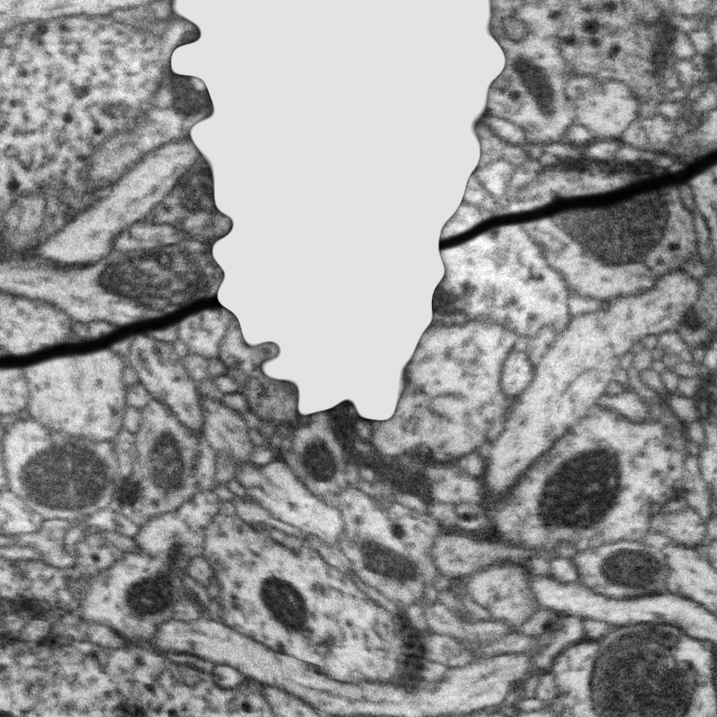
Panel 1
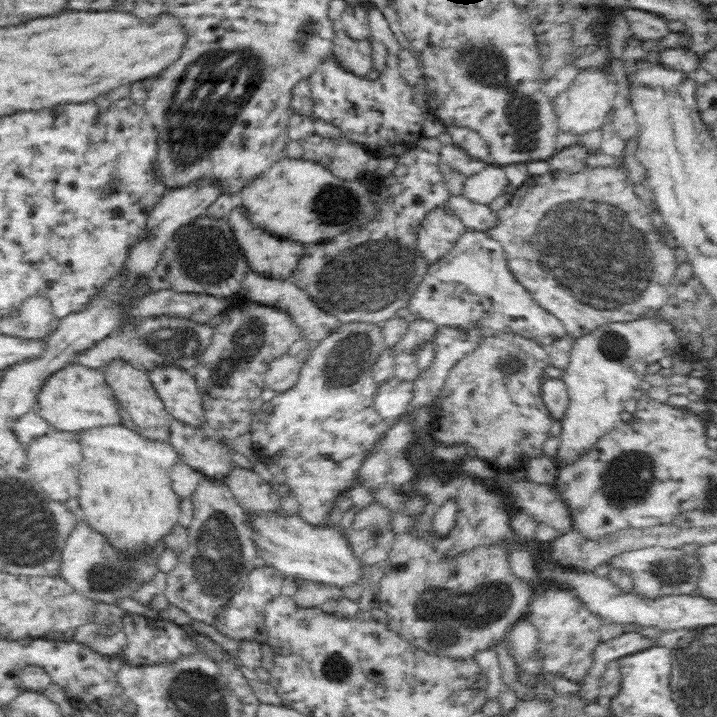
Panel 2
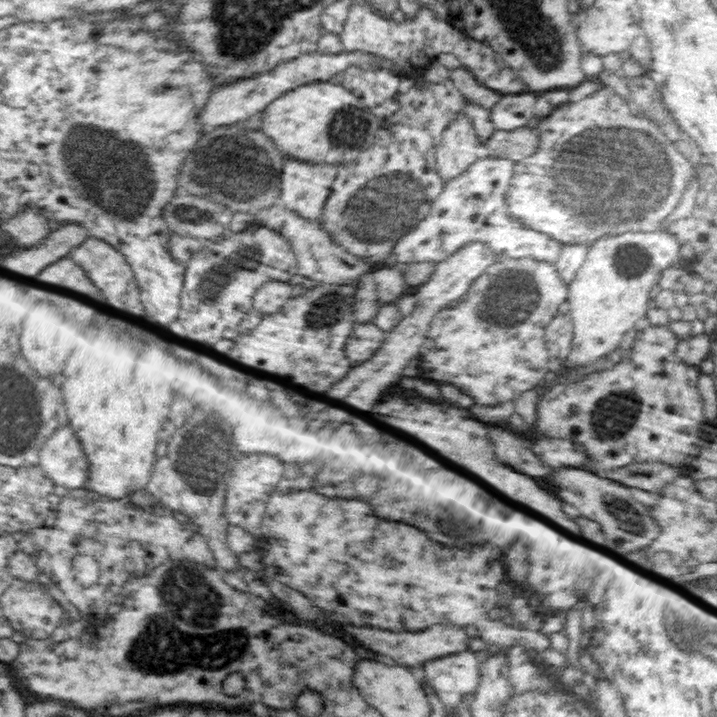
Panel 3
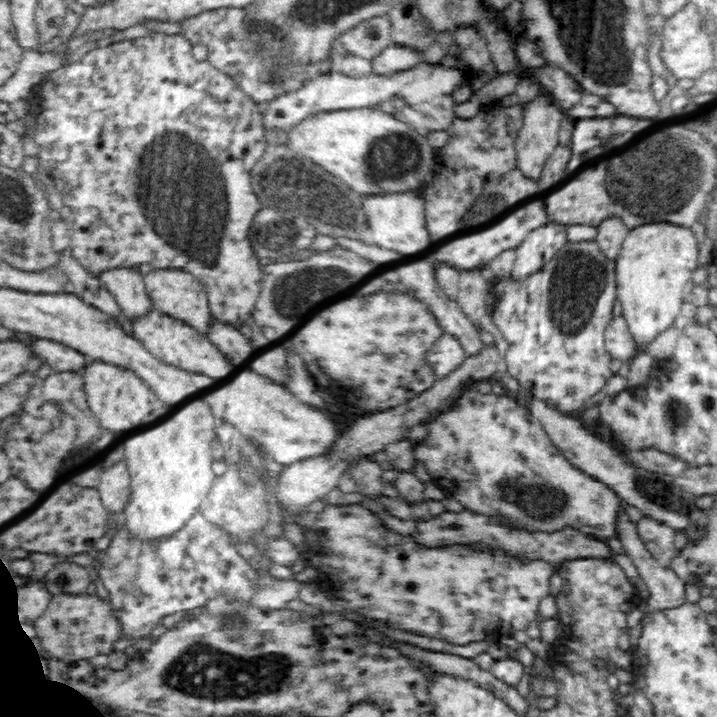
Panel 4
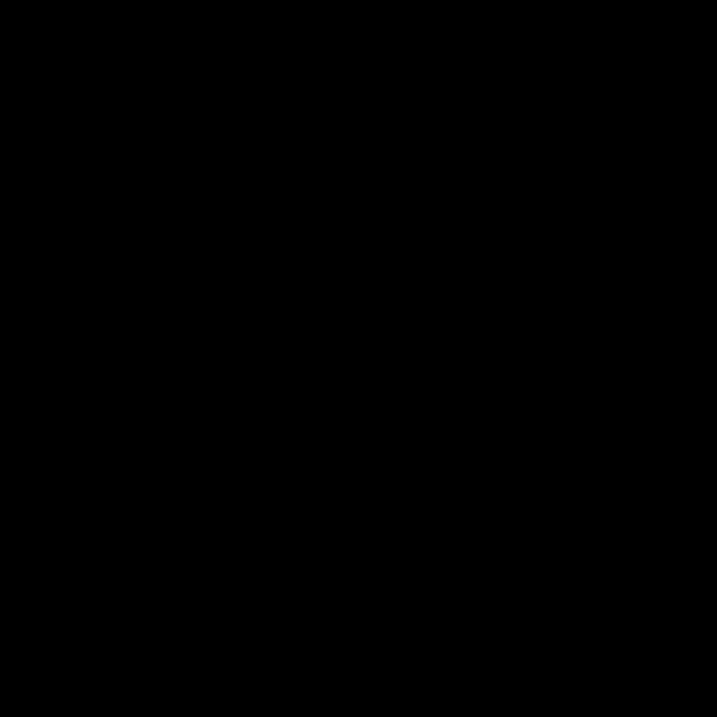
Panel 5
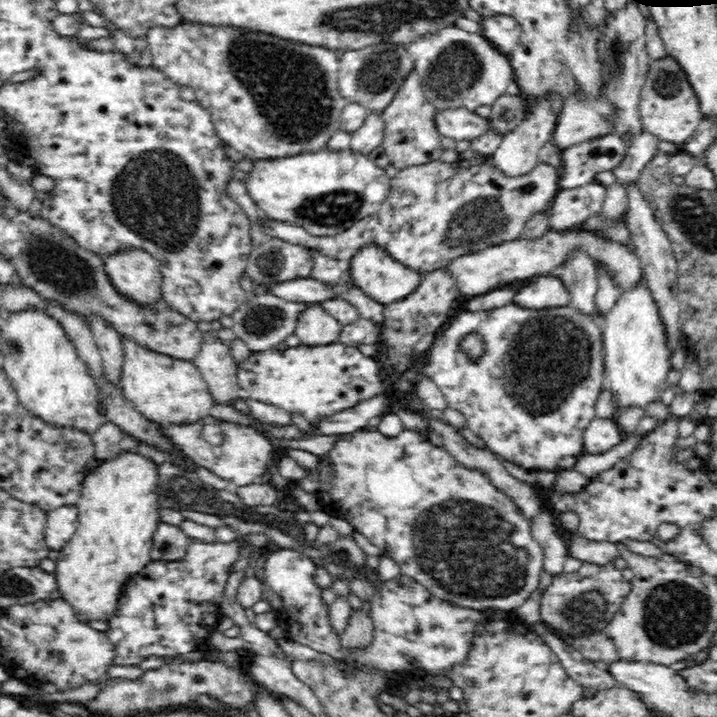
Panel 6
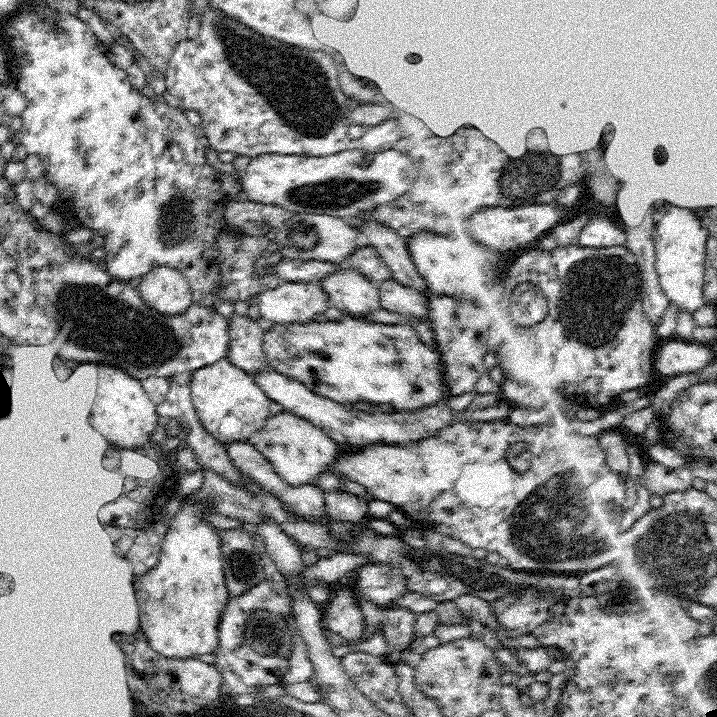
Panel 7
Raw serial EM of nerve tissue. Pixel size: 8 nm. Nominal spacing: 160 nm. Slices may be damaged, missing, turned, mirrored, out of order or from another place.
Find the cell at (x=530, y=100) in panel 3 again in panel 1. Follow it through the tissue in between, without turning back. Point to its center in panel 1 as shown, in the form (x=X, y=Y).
(x=494, y=179)

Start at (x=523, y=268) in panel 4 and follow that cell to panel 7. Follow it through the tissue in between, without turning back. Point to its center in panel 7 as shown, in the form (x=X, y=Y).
(x=601, y=231)

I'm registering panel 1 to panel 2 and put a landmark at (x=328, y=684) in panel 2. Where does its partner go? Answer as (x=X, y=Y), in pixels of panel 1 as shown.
(x=278, y=619)

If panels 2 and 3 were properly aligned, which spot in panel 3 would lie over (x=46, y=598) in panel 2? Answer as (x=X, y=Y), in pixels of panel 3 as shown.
(x=26, y=486)

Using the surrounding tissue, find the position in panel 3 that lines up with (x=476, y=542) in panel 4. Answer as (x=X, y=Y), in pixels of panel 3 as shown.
(x=422, y=525)

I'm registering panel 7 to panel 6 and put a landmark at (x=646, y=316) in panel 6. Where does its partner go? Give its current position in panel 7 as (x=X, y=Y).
(x=684, y=241)

